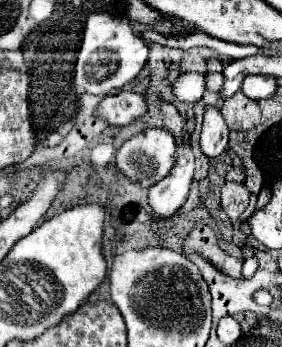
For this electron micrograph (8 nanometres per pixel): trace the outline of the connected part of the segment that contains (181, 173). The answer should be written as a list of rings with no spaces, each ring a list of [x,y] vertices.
[[[188,145],[182,149],[182,157],[178,157],[172,175],[168,175],[168,179],[162,179],[160,183],[156,183],[156,187],[148,191],[148,205],[152,209],[148,225],[152,233],[162,235],[174,227],[172,219],[188,197],[192,175],[194,175],[194,155],[192,147]]]

